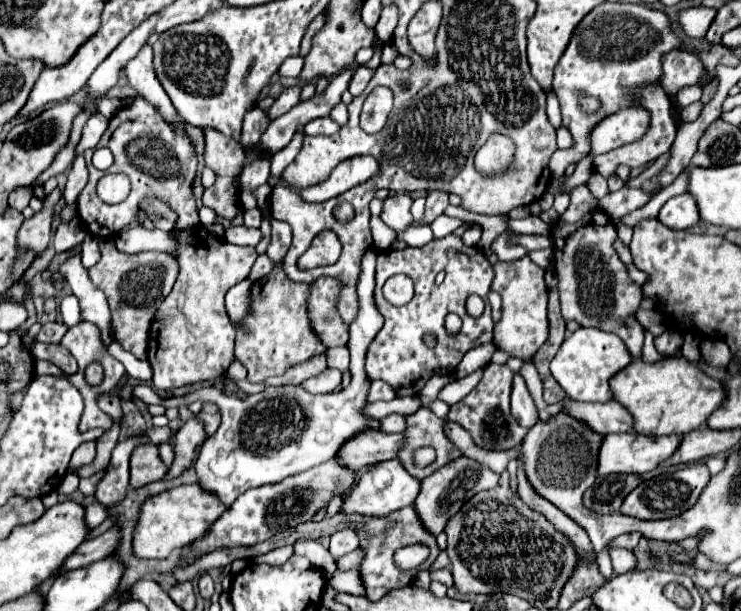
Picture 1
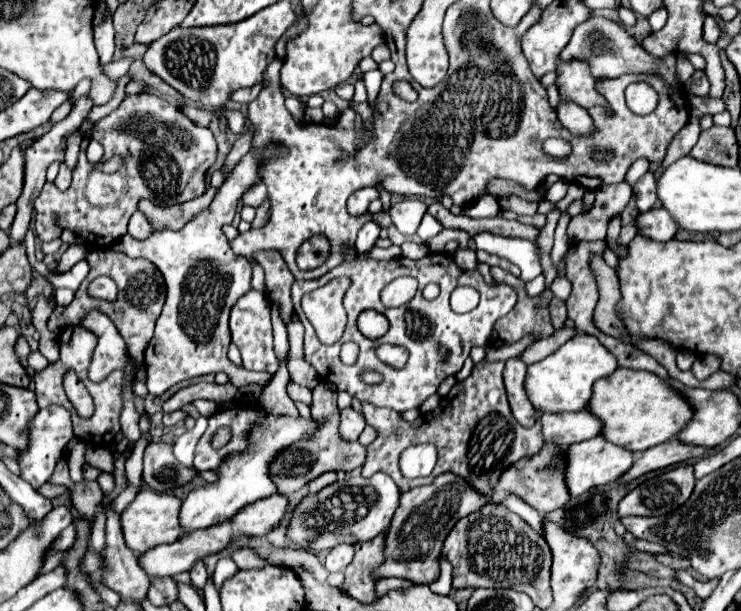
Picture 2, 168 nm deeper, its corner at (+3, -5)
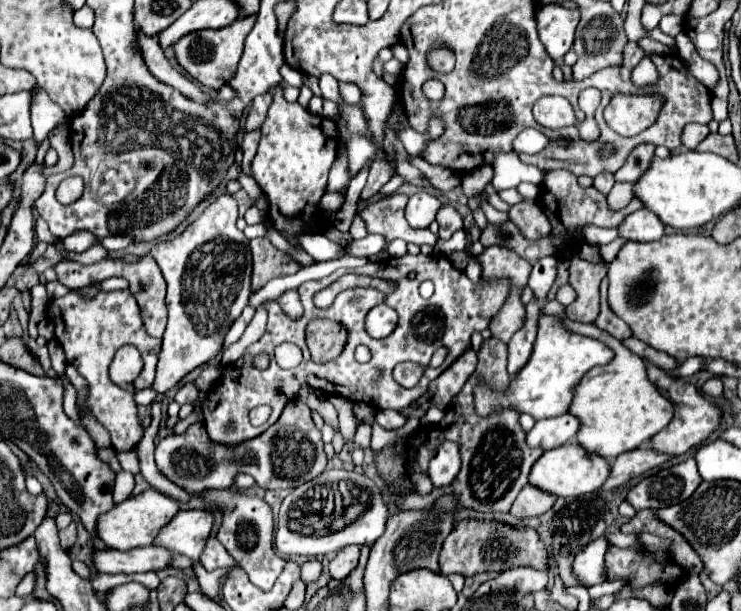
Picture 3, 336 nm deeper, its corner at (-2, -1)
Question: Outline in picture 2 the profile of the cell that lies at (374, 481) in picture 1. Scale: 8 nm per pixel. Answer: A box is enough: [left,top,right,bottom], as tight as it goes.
[289,472,401,550]

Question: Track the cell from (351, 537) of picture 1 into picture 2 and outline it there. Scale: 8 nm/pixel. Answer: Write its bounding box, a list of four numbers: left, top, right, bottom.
[325,544,353,572]

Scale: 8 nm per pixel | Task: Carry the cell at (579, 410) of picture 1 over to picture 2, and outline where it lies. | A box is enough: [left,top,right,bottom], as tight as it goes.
[541,410,603,446]

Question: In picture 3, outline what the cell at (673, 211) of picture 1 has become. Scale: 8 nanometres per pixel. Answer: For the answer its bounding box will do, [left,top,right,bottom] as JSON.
[618,210,664,242]

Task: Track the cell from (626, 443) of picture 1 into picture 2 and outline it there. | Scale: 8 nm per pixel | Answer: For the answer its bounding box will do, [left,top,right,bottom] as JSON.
[567,436,635,496]

